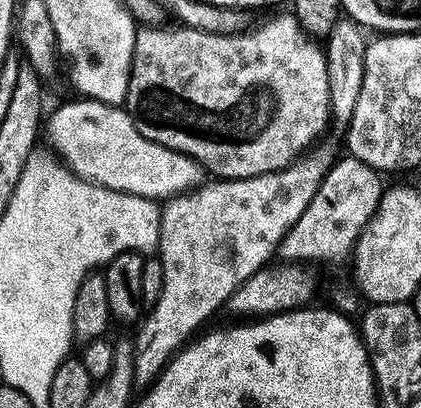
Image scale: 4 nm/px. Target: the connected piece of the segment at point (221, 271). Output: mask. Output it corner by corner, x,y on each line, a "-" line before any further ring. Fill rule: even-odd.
316,151
305,152
300,159
277,172
258,174
245,180
216,178
211,181
213,184
205,182
191,192
181,192
163,201
158,259
164,268
165,281
162,283
161,296
143,317
139,325
140,333
134,336
134,378
137,389
147,389
149,384
154,383
169,360
189,343
190,337
199,333
205,327
203,324
219,308
227,305
234,290
245,284
259,268
265,267
271,261
268,260
271,256
277,255
284,235
292,229
294,222
298,222
298,218
302,218
302,210
310,206
310,198
314,198
322,178
334,163
334,156
330,153

